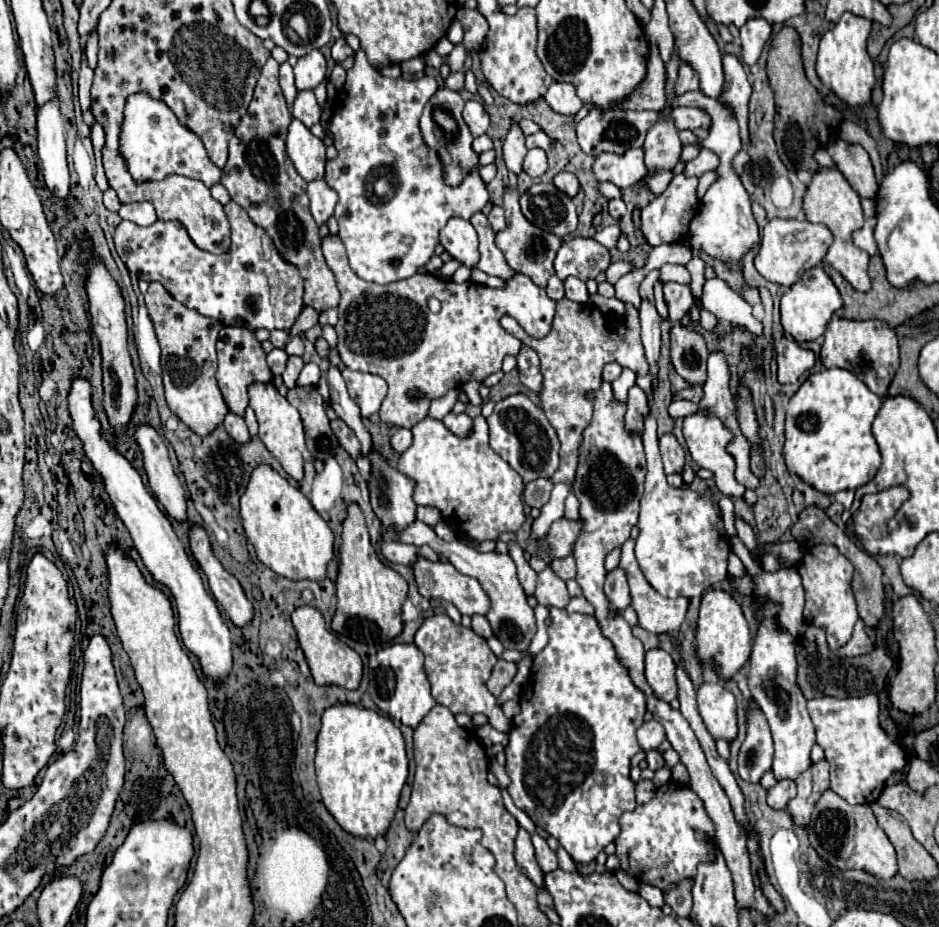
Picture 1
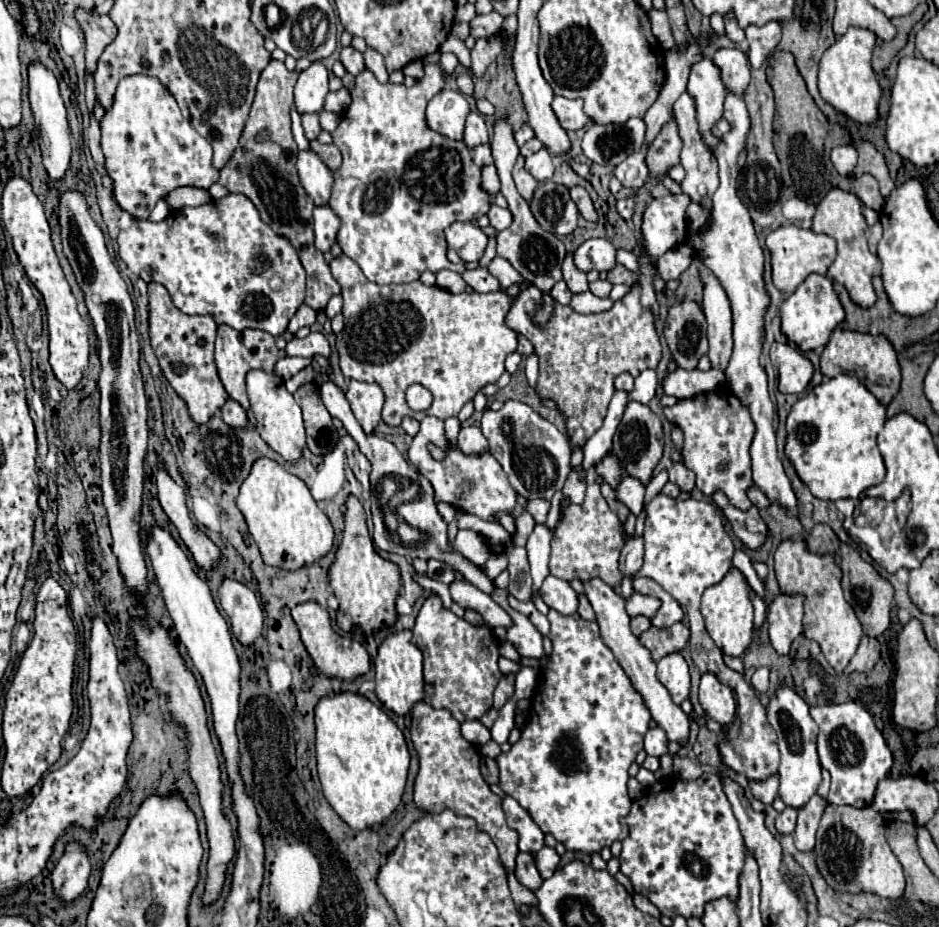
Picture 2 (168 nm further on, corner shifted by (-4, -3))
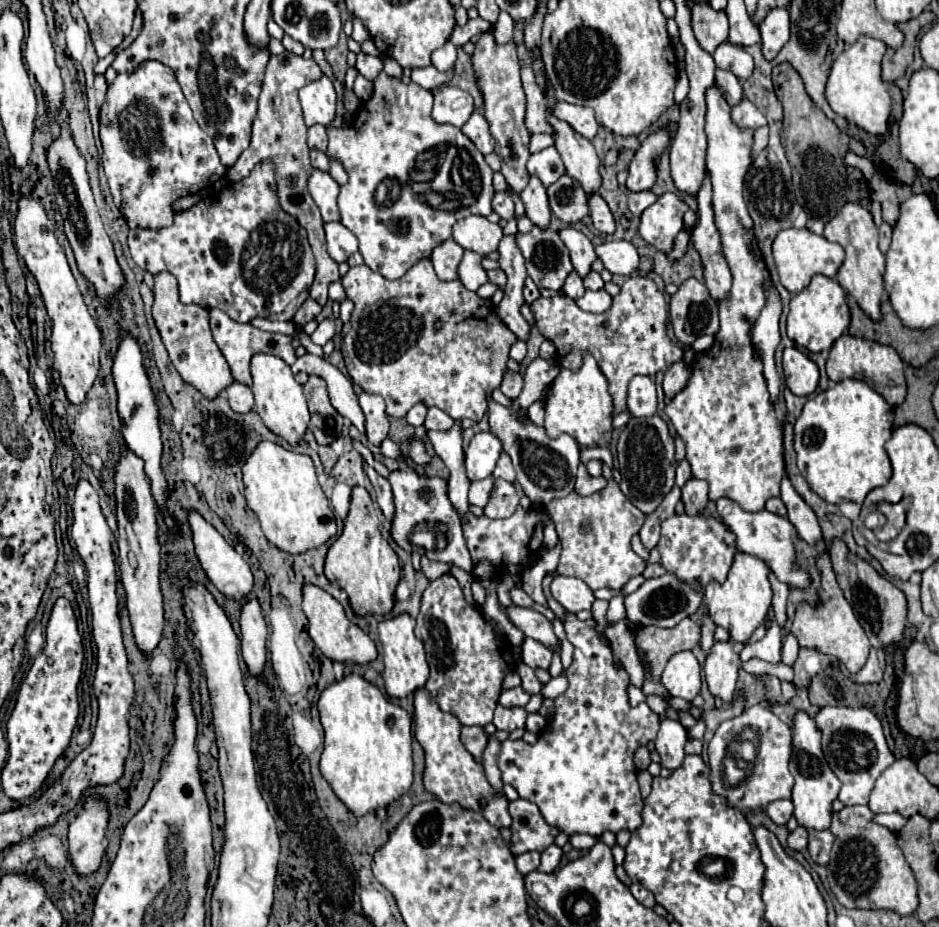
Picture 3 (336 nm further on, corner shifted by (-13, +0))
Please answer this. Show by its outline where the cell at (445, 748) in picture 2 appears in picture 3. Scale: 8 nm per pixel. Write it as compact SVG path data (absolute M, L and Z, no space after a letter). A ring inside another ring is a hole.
M415 690L415 738L425 750L425 774L423 782L425 788L435 794L441 802L447 804L461 804L467 810L479 810L479 798L487 800L487 806L481 810L487 822L491 822L495 828L509 828L511 816L507 812L509 800L505 796L495 796L491 784L485 778L483 766L471 758L471 754L465 750L465 746L459 740L461 724L453 714L443 714L435 702L435 698L425 690Z

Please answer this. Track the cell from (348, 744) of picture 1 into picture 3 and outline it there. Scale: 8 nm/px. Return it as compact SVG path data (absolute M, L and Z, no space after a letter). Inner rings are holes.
M349 674L321 692L317 702L325 730L321 774L337 798L359 816L395 802L413 782L411 718L359 674Z

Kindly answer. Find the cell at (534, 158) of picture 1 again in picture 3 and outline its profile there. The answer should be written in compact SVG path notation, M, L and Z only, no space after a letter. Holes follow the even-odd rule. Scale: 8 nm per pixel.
M549 146L537 154L531 154L531 158L527 162L527 170L531 176L537 176L545 188L549 188L553 182L557 182L561 174L565 174L561 156L555 146Z

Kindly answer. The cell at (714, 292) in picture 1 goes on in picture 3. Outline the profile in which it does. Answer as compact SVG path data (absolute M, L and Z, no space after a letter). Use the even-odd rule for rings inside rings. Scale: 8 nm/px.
M795 346L785 348L783 352L783 372L787 380L787 388L797 396L811 396L817 388L819 370L817 364L799 352Z

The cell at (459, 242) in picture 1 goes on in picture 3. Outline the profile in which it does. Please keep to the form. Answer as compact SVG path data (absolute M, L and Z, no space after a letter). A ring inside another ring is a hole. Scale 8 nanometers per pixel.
M467 216L453 226L453 240L465 248L479 252L483 256L497 250L503 238L503 230L499 224L489 222L483 216Z

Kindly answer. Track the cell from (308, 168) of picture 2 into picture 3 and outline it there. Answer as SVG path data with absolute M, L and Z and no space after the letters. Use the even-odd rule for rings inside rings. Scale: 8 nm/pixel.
M313 170L311 178L309 178L309 192L311 192L315 204L319 206L325 222L339 222L341 220L339 208L337 208L339 186L327 172Z

